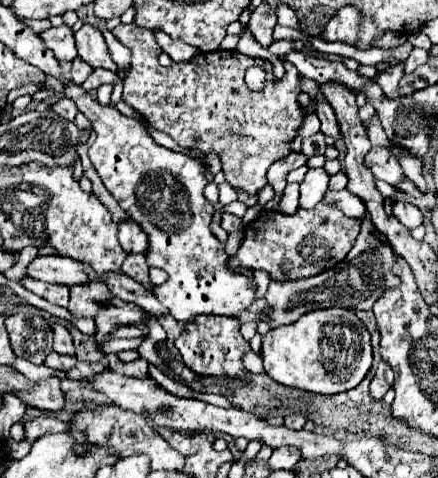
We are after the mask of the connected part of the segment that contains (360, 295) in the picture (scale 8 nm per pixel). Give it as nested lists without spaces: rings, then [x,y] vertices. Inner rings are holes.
[[[362,221],[362,231],[352,251],[348,253],[346,261],[342,261],[342,265],[336,265],[334,269],[320,273],[318,277],[308,277],[302,281],[286,281],[286,283],[270,281],[266,291],[268,311],[264,311],[266,315],[264,321],[270,325],[270,329],[276,329],[294,323],[298,317],[314,309],[326,309],[326,307],[348,307],[358,311],[372,309],[378,297],[390,285],[394,285],[394,275],[390,273],[390,263],[394,263],[394,257],[396,255],[388,245],[378,245],[378,239],[370,233],[370,225]]]

